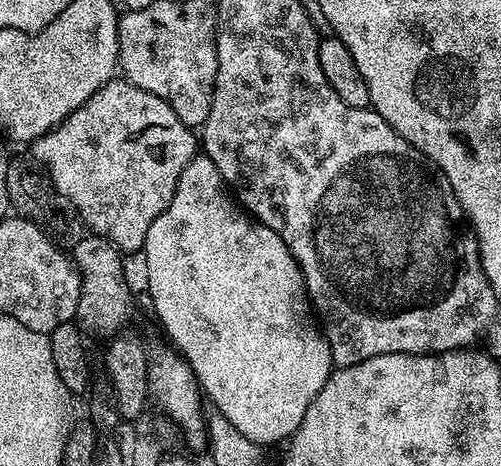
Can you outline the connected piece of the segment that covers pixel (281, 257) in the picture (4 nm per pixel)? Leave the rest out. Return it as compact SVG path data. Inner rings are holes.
M198 154L188 162L188 166L184 168L184 174L180 174L172 202L168 202L160 218L156 218L152 226L148 226L145 256L146 284L150 287L150 300L154 303L154 312L158 315L163 330L170 335L169 343L190 364L190 369L194 371L205 399L209 403L211 400L216 411L224 414L224 418L228 418L228 422L232 422L232 426L236 426L236 430L240 430L240 434L244 434L244 438L248 438L254 444L267 446L266 444L278 444L281 440L282 443L289 441L300 426L300 422L304 422L304 414L308 414L308 406L312 406L316 394L320 394L324 382L329 378L332 361L330 343L327 342L319 321L312 311L300 266L296 258L292 258L288 246L284 246L280 234L276 234L276 230L268 226L259 224L253 216L243 211L236 203L235 197L228 191L220 170L216 170L216 162L209 160L205 154Z

